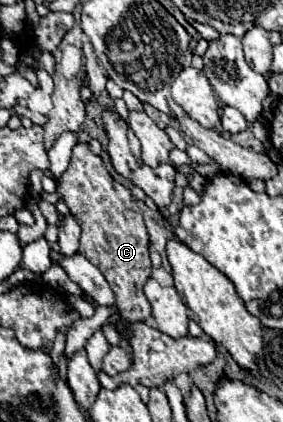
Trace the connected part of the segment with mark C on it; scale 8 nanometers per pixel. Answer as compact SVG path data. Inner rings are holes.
M82 141L74 145L70 167L62 173L56 193L48 195L43 192L37 200L48 199L50 203L56 203L58 195L66 201L70 213L82 227L80 253L102 271L116 295L116 311L120 315L116 331L122 339L128 341L130 335L126 331L126 325L146 321L152 315L152 307L144 295L144 283L150 279L152 263L148 257L148 233L142 221L142 211L136 205L130 189L118 183L108 173L104 161L94 155Z

